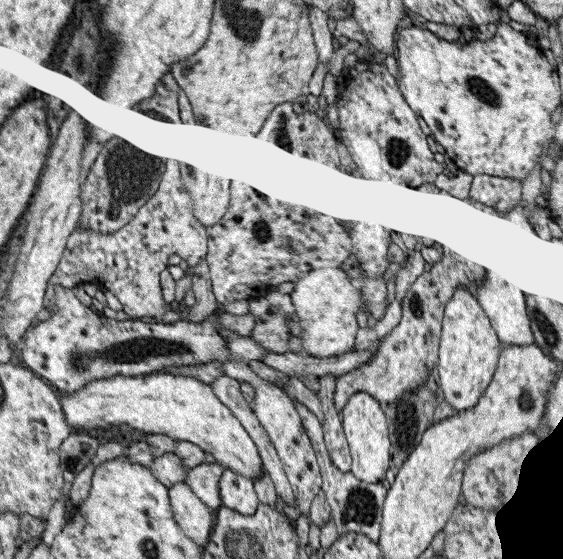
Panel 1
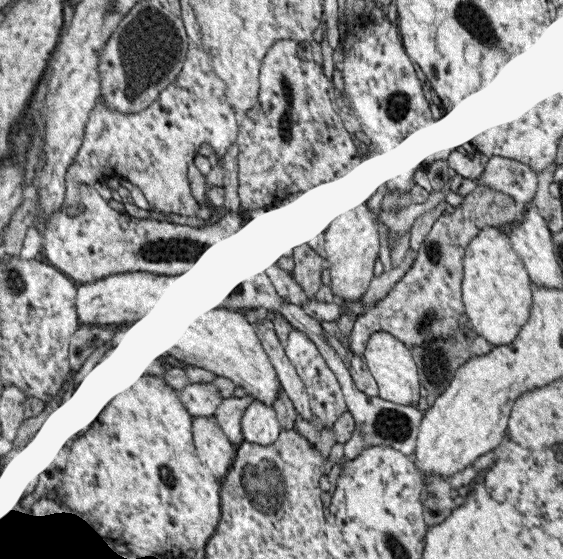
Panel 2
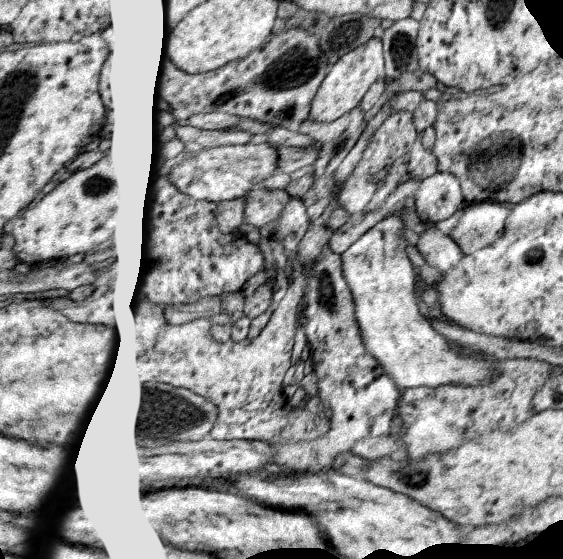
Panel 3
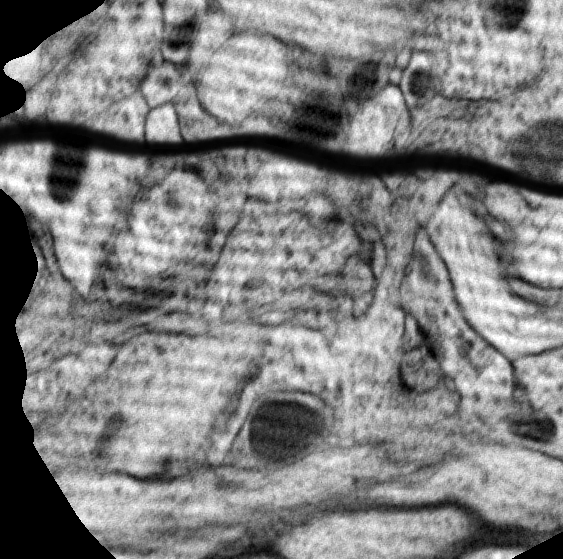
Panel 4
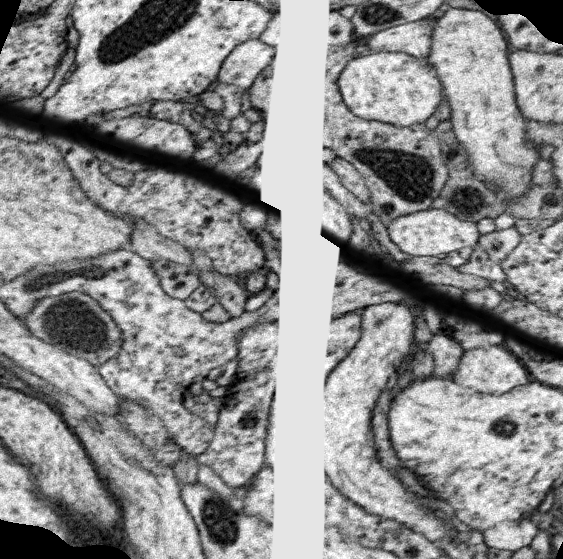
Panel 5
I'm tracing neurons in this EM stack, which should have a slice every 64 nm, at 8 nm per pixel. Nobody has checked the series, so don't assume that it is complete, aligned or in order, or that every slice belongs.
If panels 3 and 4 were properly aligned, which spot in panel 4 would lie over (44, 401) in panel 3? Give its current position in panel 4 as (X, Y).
(177, 430)

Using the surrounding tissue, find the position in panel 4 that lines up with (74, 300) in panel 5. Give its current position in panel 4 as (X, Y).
(260, 405)

